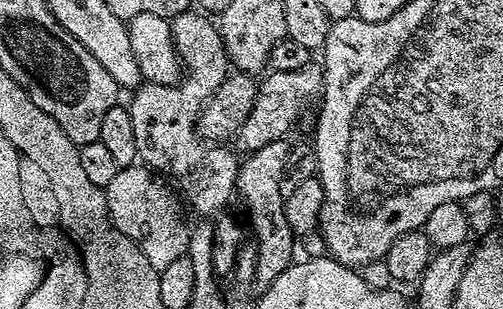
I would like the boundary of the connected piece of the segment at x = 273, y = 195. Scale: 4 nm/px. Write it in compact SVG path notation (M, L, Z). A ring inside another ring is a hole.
M282 141L263 145L263 149L252 152L249 159L240 164L237 169L236 194L241 195L245 207L249 210L249 223L253 226L253 235L257 238L255 250L257 252L257 273L255 283L264 289L271 285L279 273L283 273L294 262L293 242L295 236L291 225L287 223L285 199L279 193L279 177L283 173L283 165L287 161L290 144Z

